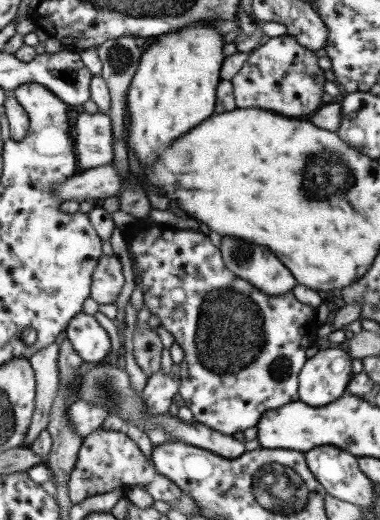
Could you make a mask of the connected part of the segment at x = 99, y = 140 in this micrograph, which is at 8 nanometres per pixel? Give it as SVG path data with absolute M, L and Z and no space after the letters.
M82 111L74 121L74 156L76 167L87 170L112 161L112 126L107 114Z

